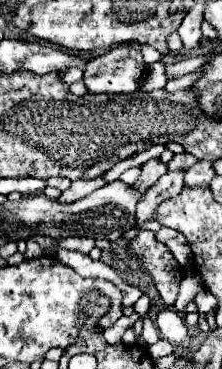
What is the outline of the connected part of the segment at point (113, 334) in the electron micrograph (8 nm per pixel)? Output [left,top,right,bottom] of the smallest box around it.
[105,312,139,345]

